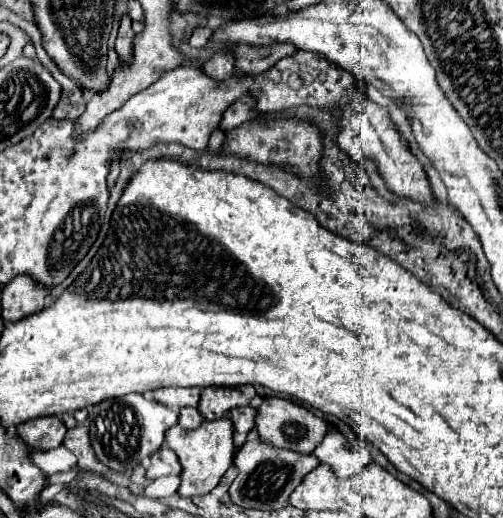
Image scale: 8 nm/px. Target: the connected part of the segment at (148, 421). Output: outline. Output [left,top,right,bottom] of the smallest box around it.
[87,395,177,473]

